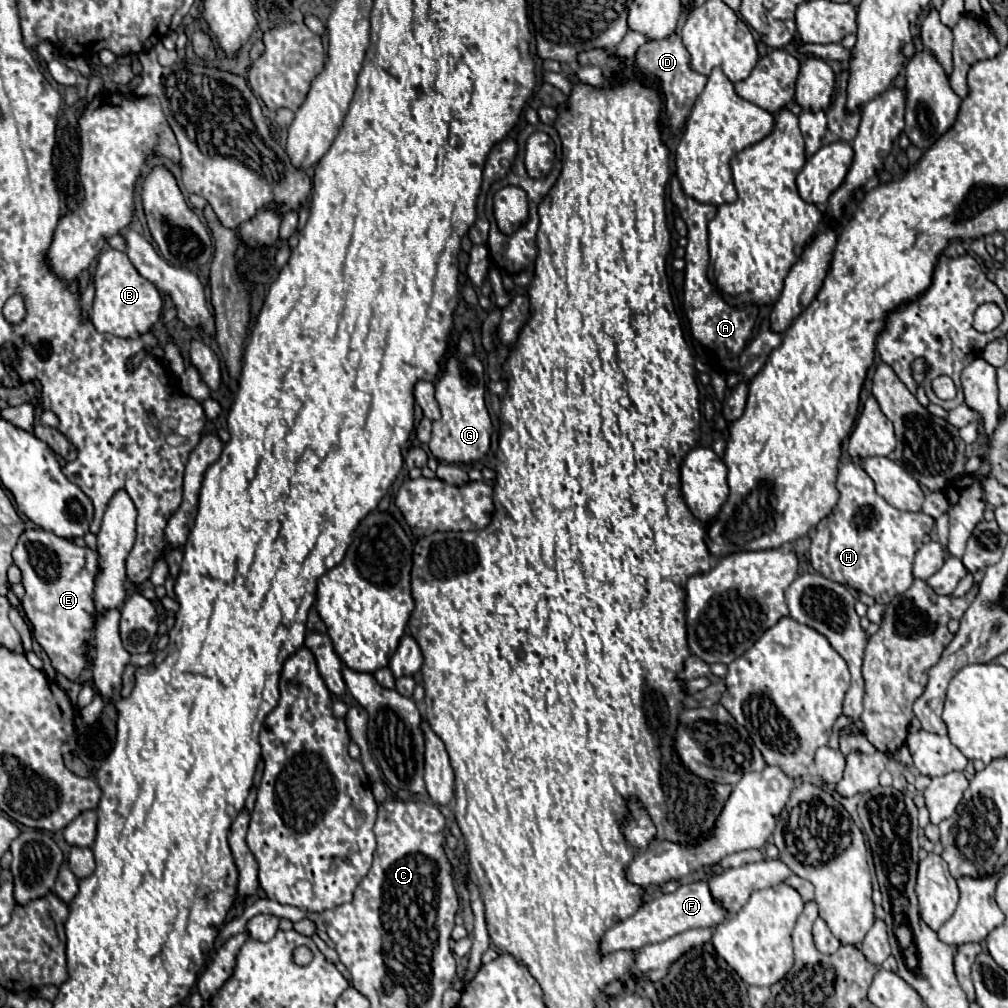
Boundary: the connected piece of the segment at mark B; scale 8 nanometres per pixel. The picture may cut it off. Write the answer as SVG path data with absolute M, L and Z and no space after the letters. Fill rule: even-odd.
M106 250L98 258L98 268L94 274L96 298L92 304L92 322L98 332L106 332L118 338L138 338L146 334L158 320L162 312L162 298L158 288L142 278L130 258L120 250Z

